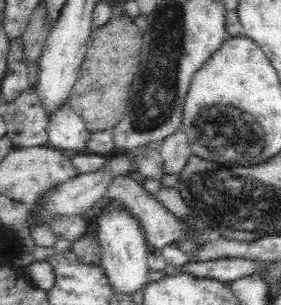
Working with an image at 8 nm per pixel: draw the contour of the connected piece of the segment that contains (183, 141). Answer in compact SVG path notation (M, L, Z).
M176 130L172 135L164 138L158 150L163 159L163 171L166 174L178 173L190 157L191 146L183 130Z

